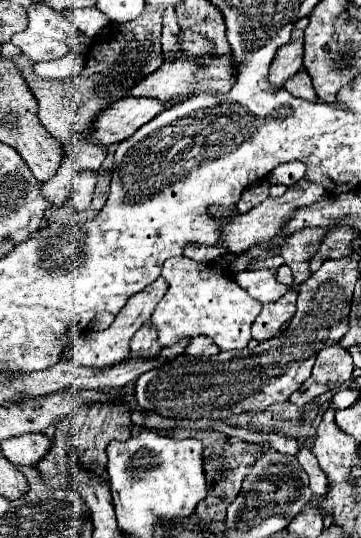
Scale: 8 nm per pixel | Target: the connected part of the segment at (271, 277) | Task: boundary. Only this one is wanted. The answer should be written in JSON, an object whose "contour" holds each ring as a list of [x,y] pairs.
{"contour":[[[263,270],[263,272],[239,272],[239,274],[237,274],[237,282],[249,292],[249,296],[253,296],[255,300],[259,300],[261,304],[277,302],[277,300],[283,298],[285,292],[289,290],[289,286],[279,284],[279,282],[275,280],[275,272],[273,272],[273,270]]]}

